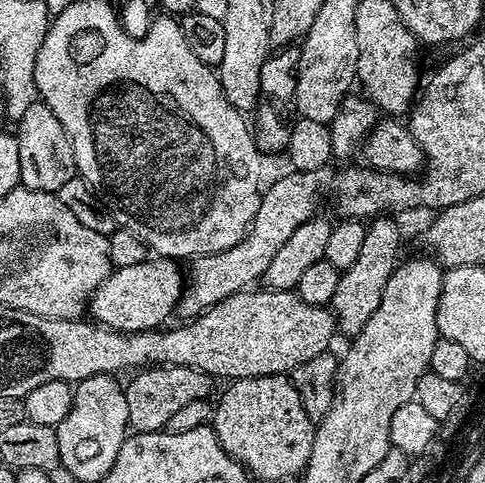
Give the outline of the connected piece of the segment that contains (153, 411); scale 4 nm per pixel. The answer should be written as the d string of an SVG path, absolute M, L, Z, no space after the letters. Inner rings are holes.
M150 366L140 369L128 377L124 385L127 398L127 418L133 432L159 432L164 429L167 418L173 417L183 406L191 406L196 400L209 400L214 377L207 375L199 368L187 366ZM133 376L133 377L132 377Z

